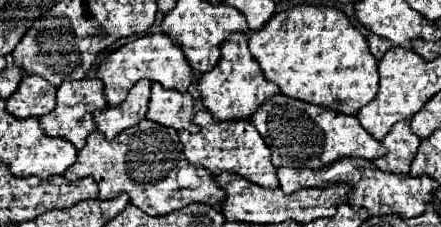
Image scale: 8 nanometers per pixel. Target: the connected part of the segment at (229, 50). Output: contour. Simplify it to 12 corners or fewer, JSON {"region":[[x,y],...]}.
{"region":[[232,32],[220,60],[198,78],[216,120],[248,120],[272,94],[248,50]]}

